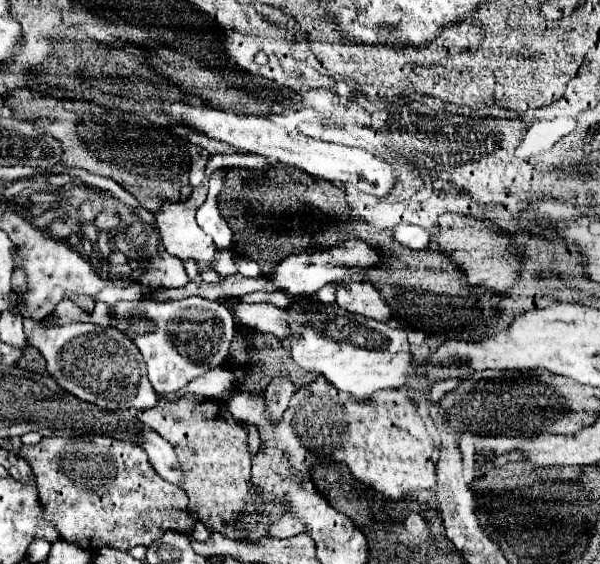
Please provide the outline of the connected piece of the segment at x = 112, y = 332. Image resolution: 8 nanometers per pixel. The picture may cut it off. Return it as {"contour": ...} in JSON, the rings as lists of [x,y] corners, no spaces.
{"contour":[[[25,320],[25,332],[31,344],[41,350],[49,376],[79,400],[101,408],[151,408],[157,404],[141,352],[131,344],[131,338],[117,328],[101,328],[93,322],[71,322],[55,328],[43,328],[39,322]]]}

